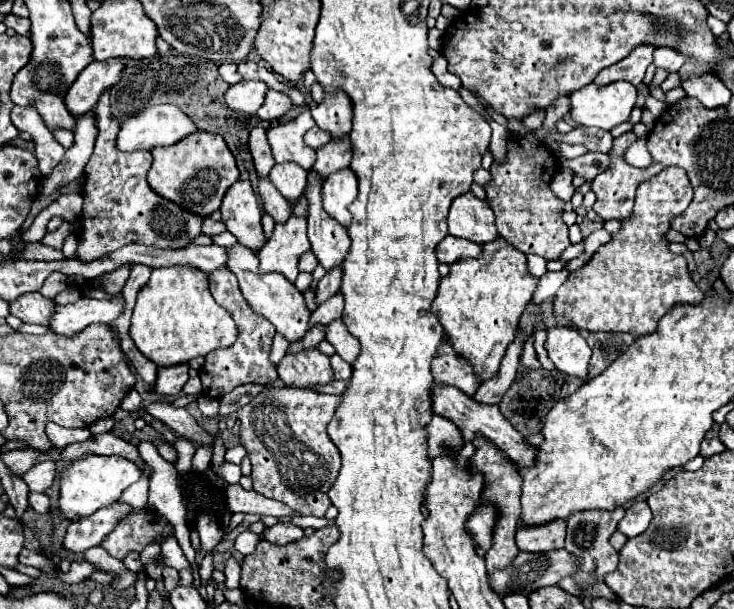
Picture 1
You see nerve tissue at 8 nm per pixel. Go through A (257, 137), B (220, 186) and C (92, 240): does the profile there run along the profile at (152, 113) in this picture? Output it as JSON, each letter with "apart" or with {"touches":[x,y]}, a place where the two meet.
{"A":"apart","B":{"touches":[175,142]},"C":{"touches":[127,150]}}

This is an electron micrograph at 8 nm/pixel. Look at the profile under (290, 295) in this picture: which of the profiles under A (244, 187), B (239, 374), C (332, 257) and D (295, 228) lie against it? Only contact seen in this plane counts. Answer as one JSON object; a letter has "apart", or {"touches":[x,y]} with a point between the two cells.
{"A":{"touches":[244,245]},"B":{"touches":[248,302]},"C":"apart","D":{"touches":[271,272]}}

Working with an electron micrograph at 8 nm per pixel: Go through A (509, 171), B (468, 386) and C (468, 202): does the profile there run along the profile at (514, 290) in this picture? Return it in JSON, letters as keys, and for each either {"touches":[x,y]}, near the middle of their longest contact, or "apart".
{"A":{"touches":[512,245]},"B":{"touches":[461,359]},"C":{"touches":[491,241]}}

